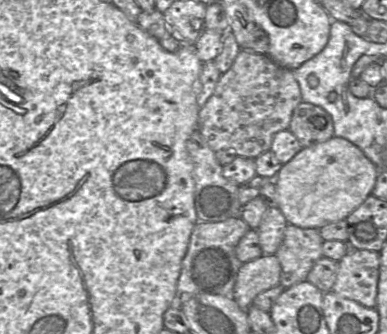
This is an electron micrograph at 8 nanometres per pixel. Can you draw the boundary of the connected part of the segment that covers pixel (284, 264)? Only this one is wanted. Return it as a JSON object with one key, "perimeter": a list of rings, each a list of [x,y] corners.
{"perimeter":[[[288,223],[283,241],[275,253],[281,266],[281,286],[286,289],[306,281],[315,262],[323,257],[323,242],[318,229]]]}

